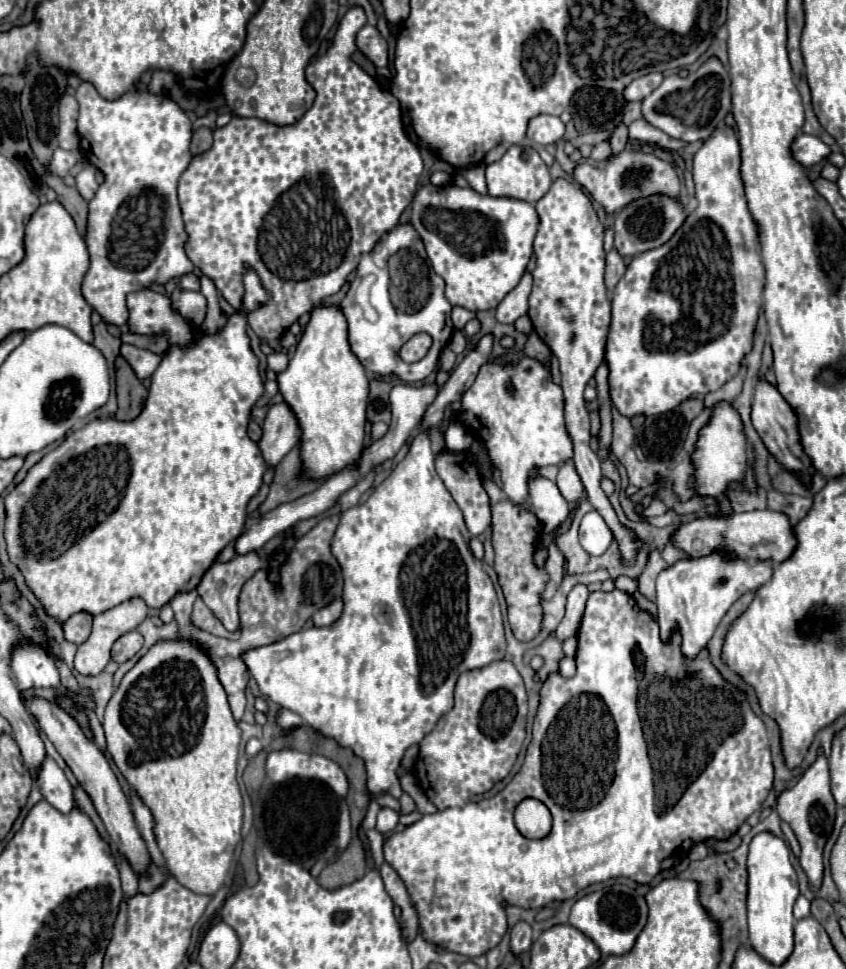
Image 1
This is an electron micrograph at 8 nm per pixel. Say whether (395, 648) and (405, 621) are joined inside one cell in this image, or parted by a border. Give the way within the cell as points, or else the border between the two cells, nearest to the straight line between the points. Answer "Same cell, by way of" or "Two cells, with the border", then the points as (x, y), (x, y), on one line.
Same cell, by way of (406, 639)

